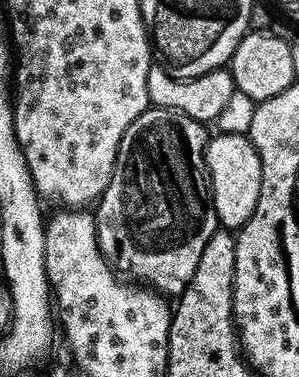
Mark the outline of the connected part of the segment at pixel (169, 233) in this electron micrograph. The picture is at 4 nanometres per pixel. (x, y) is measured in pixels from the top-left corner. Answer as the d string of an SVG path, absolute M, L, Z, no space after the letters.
M151 107L127 131L117 156L113 185L107 187L95 209L97 242L105 260L118 274L144 283L169 299L180 298L185 292L195 271L199 271L199 259L203 259L207 243L219 231L205 163L205 151L211 140L209 132L187 115Z

